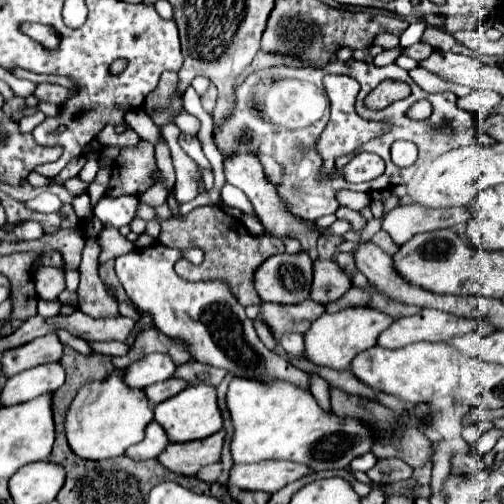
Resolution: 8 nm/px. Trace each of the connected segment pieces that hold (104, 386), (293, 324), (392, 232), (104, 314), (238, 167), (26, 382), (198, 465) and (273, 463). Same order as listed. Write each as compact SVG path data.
M115 368L105 380L85 384L73 398L67 418L65 418L65 430L67 430L69 446L73 448L73 452L77 456L87 458L87 460L107 460L107 458L123 456L129 446L133 446L145 438L145 428L153 420L153 408L149 410L149 400L143 390L139 390L139 388L133 390L123 382L123 374L125 374L125 370Z
M305 300L301 304L293 306L281 306L281 304L261 304L261 318L269 324L275 338L279 340L285 332L299 332L305 334L309 326L325 312L325 306L313 300Z
M407 204L393 208L383 218L383 230L393 238L397 246L401 246L419 232L455 228L459 224L463 226L469 218L469 208L423 208L419 204Z
M88 238L79 266L80 283L79 310L91 318L117 318L117 298L105 290L105 284L99 280L98 258L101 252L95 238Z
M231 156L229 160L225 160L225 178L229 184L241 188L249 196L261 222L277 236L293 236L293 234L297 236L297 234L305 234L309 230L309 226L301 224L301 220L289 216L289 212L285 212L285 208L281 208L281 202L277 200L277 192L273 192L273 188L269 188L269 184L265 184L265 176L261 172L261 164L259 164L257 156Z
M47 362L33 366L7 380L1 392L1 406L21 404L33 400L45 392L55 392L65 382L65 370L59 362Z
M219 430L213 436L207 436L203 440L169 444L159 458L161 458L161 464L165 464L165 468L169 468L171 472L195 476L203 466L215 464L221 460L223 440L225 440L225 430Z
M263 460L257 464L235 464L229 478L229 488L237 486L243 490L265 490L277 492L289 482L295 482L311 474L305 464L285 460Z

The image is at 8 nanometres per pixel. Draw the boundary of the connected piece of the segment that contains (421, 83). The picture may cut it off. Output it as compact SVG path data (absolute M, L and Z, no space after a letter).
M421 66L413 68L413 70L409 72L409 76L411 76L411 78L415 80L415 84L417 84L421 90L425 90L425 92L445 92L445 90L449 90L449 92L453 92L453 94L457 94L457 96L463 96L463 86L461 86L461 84L443 80L443 78L439 78L437 74L433 74L433 72L429 72L429 70L421 68Z

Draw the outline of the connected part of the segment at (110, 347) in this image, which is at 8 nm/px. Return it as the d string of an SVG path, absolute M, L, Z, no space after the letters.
M115 340L89 342L89 346L93 348L93 352L97 352L97 354L109 354L109 356L125 356L125 352L129 350L123 342L115 342Z

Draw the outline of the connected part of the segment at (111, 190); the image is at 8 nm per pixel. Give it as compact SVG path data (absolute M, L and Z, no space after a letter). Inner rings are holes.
M141 142L137 146L123 146L119 158L113 164L111 182L107 188L107 196L123 196L127 192L145 192L155 184L155 154L153 144Z

